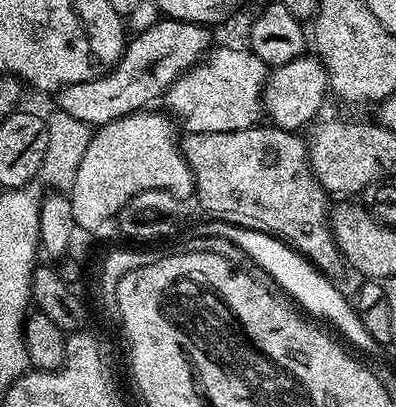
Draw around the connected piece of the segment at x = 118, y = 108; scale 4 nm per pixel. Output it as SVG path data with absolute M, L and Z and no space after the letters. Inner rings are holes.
M158 18L147 29L136 32L126 42L120 61L105 75L91 81L79 81L56 92L56 110L70 114L78 121L96 129L119 117L146 110L152 99L160 100L166 88L176 81L188 67L201 62L210 50L208 26L188 23L182 19Z

